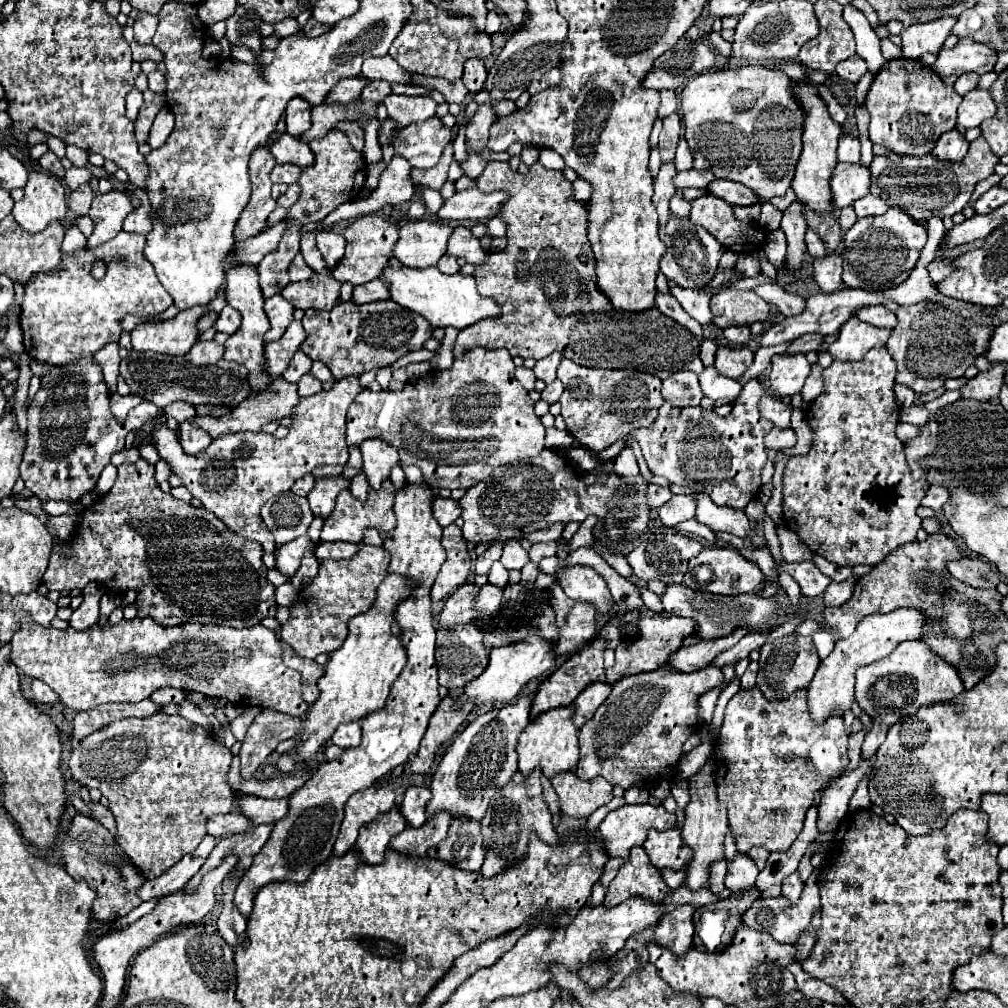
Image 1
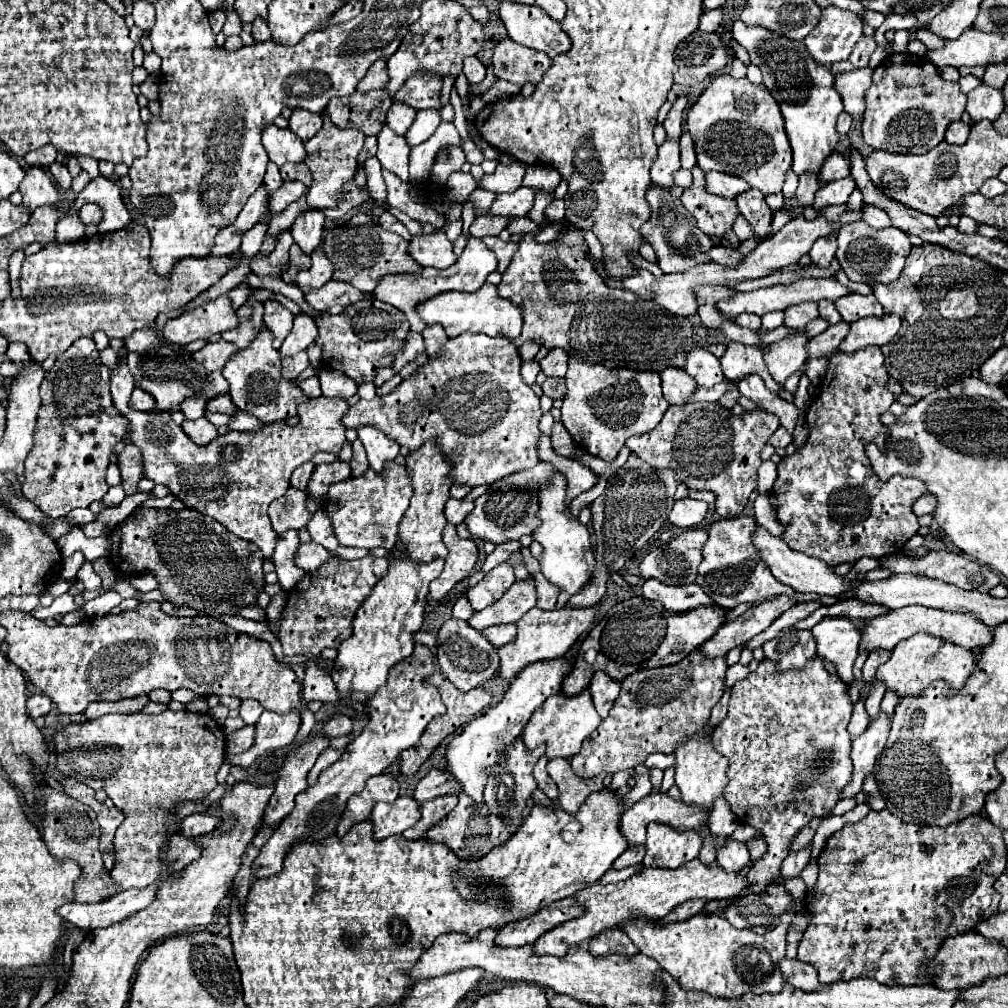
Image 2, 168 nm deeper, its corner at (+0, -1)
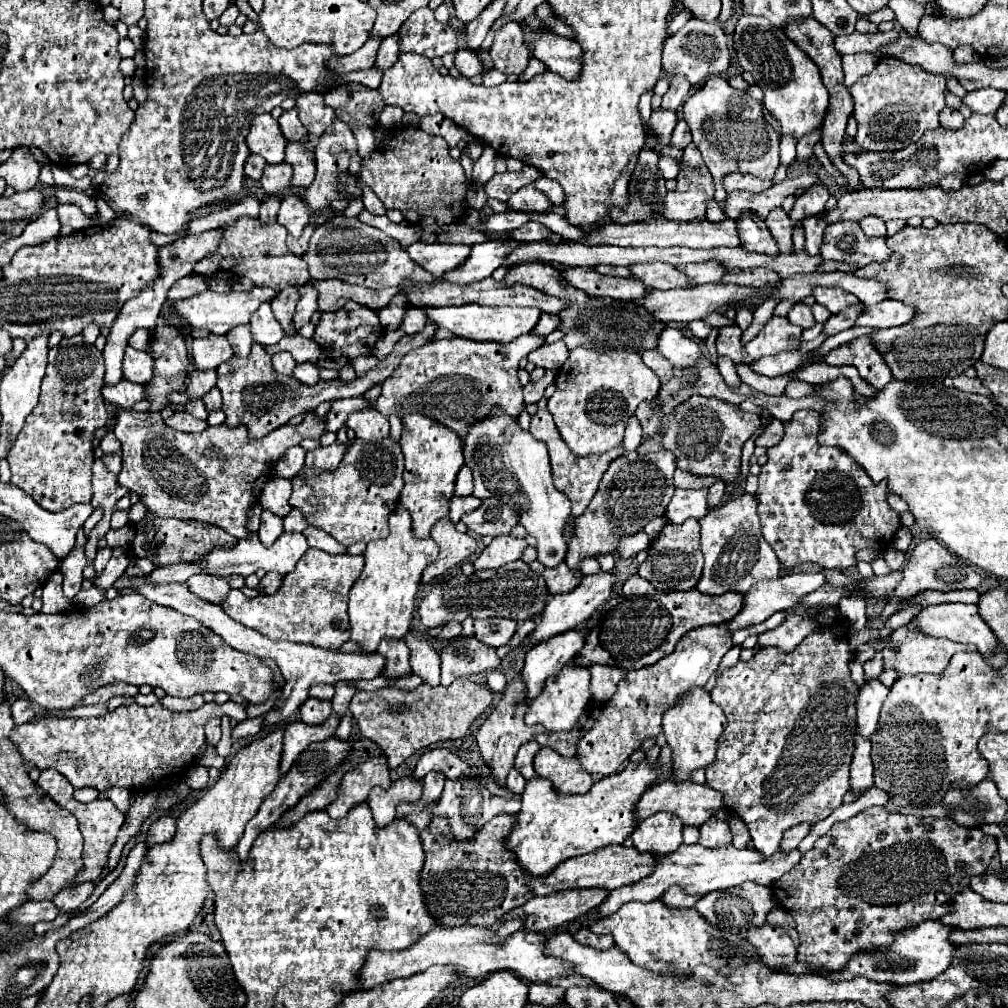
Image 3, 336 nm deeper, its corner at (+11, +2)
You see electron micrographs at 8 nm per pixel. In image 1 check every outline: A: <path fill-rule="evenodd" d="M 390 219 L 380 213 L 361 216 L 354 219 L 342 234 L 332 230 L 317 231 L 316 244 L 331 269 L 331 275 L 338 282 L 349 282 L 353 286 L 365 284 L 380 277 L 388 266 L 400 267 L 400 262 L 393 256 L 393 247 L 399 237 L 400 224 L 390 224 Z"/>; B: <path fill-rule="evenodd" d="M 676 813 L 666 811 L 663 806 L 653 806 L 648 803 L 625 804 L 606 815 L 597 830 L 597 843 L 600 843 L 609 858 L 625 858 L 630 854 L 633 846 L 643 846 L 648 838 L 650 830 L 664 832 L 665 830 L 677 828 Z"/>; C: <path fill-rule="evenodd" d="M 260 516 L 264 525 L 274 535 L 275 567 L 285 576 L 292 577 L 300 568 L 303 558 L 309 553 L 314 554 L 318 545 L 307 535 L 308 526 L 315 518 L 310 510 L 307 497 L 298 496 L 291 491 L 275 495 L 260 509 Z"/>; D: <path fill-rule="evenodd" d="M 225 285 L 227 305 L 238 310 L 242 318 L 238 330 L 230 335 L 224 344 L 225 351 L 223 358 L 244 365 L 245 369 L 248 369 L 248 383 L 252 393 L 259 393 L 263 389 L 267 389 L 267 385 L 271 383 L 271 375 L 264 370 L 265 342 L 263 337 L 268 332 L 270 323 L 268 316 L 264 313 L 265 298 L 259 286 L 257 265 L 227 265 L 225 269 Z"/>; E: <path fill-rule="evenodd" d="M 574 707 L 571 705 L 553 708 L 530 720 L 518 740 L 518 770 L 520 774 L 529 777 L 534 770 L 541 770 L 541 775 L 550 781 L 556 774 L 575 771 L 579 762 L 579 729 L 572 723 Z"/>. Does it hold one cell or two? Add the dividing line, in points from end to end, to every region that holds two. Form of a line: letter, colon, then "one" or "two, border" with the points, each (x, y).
A: two, border (343, 234), (346, 248), (344, 255), (333, 266), (333, 269)
B: one
C: two, border (306, 535), (302, 534), (287, 541), (275, 551)
D: one
E: one

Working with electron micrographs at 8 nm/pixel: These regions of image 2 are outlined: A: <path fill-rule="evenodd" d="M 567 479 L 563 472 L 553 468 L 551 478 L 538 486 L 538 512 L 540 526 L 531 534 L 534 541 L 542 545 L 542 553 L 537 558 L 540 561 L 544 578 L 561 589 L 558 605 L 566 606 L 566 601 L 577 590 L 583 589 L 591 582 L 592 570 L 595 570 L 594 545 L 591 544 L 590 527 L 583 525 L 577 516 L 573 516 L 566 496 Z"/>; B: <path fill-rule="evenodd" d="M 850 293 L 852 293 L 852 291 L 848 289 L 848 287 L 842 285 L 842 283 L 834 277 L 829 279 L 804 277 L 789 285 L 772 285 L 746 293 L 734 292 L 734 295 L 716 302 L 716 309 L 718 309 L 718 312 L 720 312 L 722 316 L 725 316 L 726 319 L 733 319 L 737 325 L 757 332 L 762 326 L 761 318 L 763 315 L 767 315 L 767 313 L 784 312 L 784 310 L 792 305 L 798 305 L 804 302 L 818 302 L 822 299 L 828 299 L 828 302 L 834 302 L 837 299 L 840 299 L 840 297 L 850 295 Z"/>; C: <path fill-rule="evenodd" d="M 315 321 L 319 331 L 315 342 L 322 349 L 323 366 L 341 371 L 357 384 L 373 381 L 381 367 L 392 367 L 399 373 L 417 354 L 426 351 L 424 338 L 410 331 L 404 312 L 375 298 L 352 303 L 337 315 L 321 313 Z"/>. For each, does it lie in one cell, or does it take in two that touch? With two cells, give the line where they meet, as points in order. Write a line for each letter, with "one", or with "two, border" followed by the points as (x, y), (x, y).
A: one
B: two, border (760, 318), (756, 314), (744, 312), (733, 320)
C: two, border (410, 331), (403, 339), (403, 344), (393, 356), (392, 366)

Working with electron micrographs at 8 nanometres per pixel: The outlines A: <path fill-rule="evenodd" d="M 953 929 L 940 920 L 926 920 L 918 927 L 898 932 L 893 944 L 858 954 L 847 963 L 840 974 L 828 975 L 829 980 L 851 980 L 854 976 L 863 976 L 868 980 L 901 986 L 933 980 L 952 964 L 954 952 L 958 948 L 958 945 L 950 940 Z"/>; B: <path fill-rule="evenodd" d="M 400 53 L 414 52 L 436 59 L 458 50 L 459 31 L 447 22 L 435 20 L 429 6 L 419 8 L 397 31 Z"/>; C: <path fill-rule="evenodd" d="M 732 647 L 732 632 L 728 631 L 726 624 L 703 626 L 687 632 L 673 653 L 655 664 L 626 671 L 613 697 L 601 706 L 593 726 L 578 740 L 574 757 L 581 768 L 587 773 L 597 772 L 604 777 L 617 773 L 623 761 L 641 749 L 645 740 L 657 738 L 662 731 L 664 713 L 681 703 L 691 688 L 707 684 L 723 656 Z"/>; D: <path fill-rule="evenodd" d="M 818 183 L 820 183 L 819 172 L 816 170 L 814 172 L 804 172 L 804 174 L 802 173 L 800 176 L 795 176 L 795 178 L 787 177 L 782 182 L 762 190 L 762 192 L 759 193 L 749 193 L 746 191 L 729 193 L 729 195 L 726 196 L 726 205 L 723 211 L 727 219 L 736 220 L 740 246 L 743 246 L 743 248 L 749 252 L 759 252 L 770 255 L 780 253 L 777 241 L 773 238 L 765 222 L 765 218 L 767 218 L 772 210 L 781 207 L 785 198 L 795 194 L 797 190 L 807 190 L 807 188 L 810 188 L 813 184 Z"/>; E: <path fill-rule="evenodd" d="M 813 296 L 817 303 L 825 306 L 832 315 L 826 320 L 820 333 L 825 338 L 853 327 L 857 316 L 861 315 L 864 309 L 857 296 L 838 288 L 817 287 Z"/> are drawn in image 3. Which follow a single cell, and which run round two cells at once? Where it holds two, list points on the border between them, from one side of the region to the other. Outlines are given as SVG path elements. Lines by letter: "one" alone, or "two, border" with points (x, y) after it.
A: one
B: one
C: one
D: two, border (764, 220), (751, 211), (743, 211), (736, 218), (736, 221)
E: two, border (861, 305), (849, 306), (832, 315)

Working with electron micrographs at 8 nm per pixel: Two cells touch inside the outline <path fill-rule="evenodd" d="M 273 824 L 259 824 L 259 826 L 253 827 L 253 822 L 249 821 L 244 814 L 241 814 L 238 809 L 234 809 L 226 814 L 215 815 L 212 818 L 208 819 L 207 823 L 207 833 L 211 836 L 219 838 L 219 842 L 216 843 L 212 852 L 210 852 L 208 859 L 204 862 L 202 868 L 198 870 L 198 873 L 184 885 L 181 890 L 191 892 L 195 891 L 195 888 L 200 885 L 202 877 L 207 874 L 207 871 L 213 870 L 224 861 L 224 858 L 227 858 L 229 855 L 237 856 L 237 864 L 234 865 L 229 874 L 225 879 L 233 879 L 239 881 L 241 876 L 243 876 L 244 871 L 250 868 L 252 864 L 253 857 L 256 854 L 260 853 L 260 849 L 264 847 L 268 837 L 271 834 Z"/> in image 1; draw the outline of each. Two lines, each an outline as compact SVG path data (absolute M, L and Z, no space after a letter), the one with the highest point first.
M238 809L215 815L208 819L207 823L207 833L219 839L243 833L251 828L253 828L253 822L249 821Z
M259 824L259 826L248 829L248 831L243 833L219 839L202 868L181 890L187 892L195 891L195 888L200 885L201 879L207 874L207 871L219 866L224 861L224 858L227 858L229 855L237 856L237 864L229 871L225 879L239 881L244 871L250 868L253 857L260 853L260 849L268 841L272 827L273 824Z

